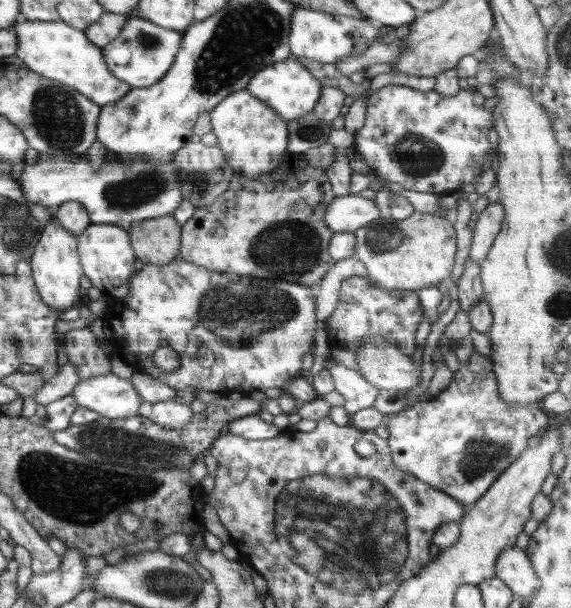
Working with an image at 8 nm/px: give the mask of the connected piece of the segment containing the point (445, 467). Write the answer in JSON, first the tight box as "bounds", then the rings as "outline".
{"bounds":[384,351,550,507],"outline":[[[473,351],[468,364],[461,363],[459,369],[453,372],[449,385],[429,403],[417,402],[405,411],[384,416],[393,464],[467,507],[479,500],[491,484],[521,456],[521,452],[528,448],[527,440],[531,436],[538,436],[549,428],[550,414],[541,410],[540,402],[516,405],[514,408],[503,401],[499,395],[497,377],[491,370],[490,359]]]}

